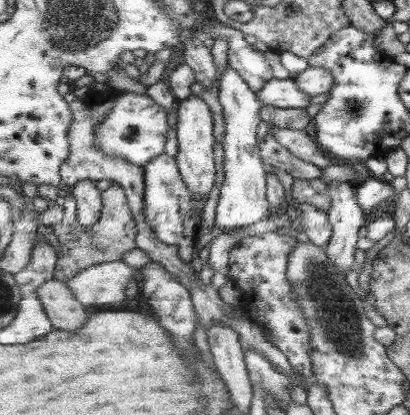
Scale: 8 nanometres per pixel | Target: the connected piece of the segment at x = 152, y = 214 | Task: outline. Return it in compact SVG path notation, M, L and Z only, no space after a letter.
M161 154L142 167L145 176L145 204L147 226L151 226L153 234L165 244L180 248L180 255L186 263L193 260L195 241L199 235L202 214L197 214L195 196L187 188L181 176L177 160L169 154Z

